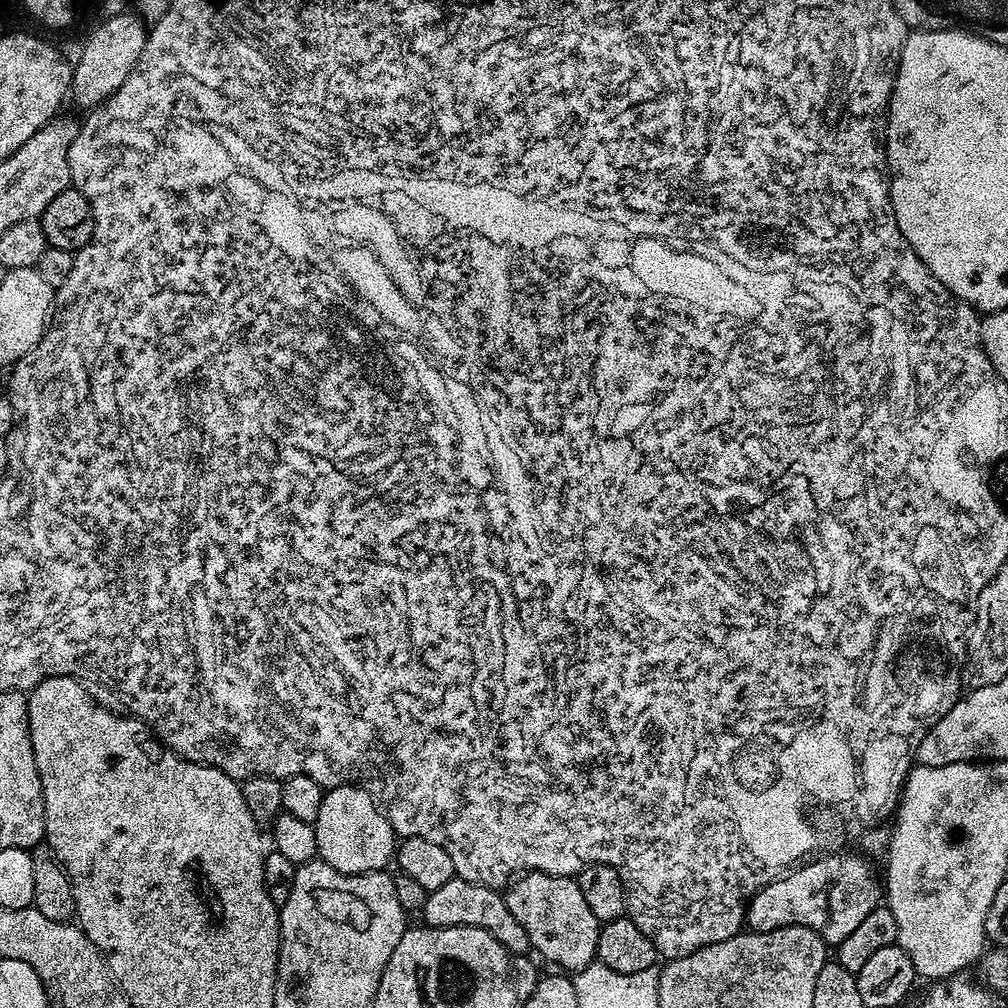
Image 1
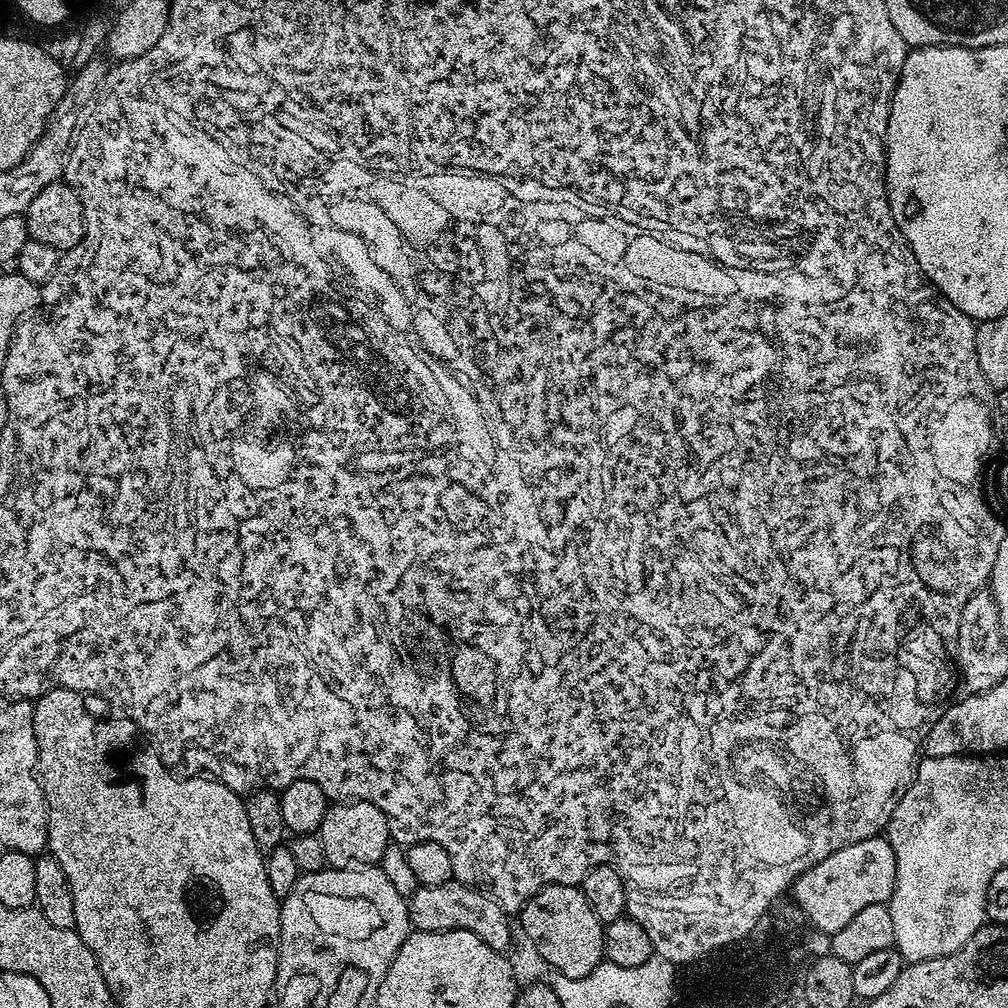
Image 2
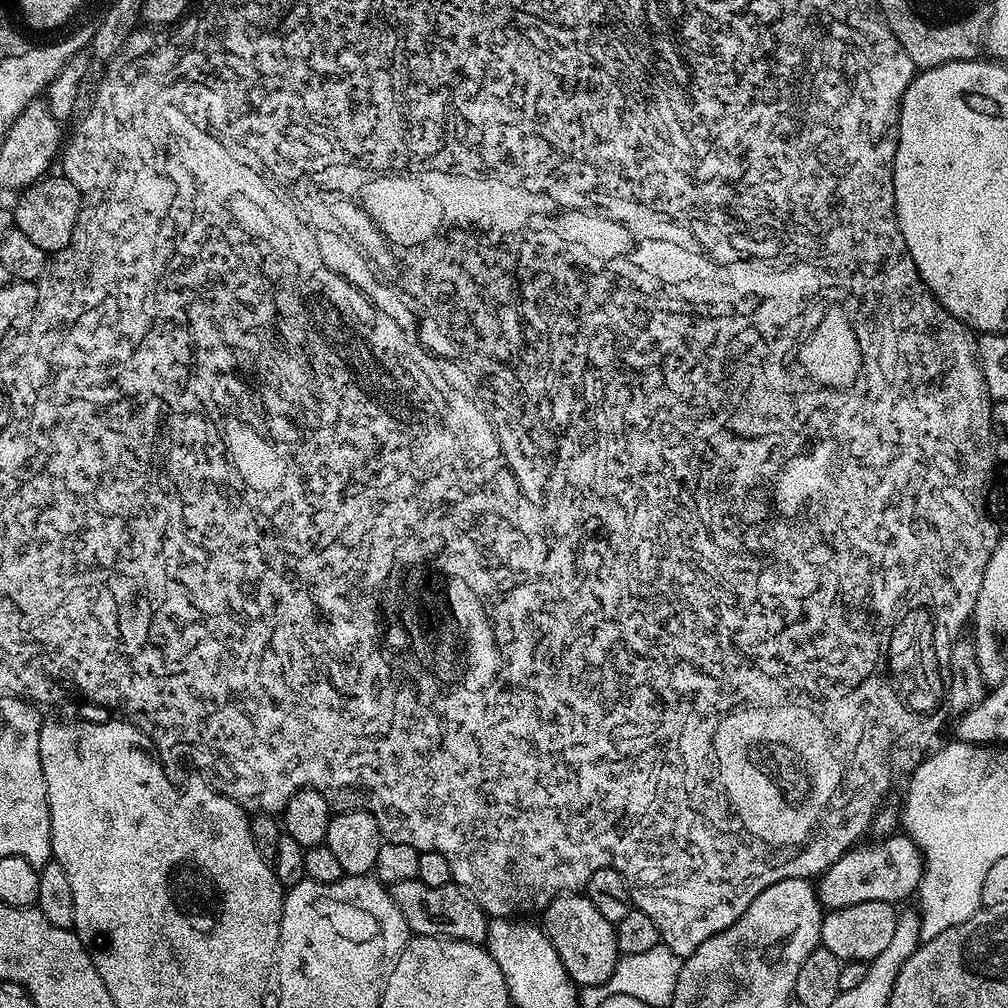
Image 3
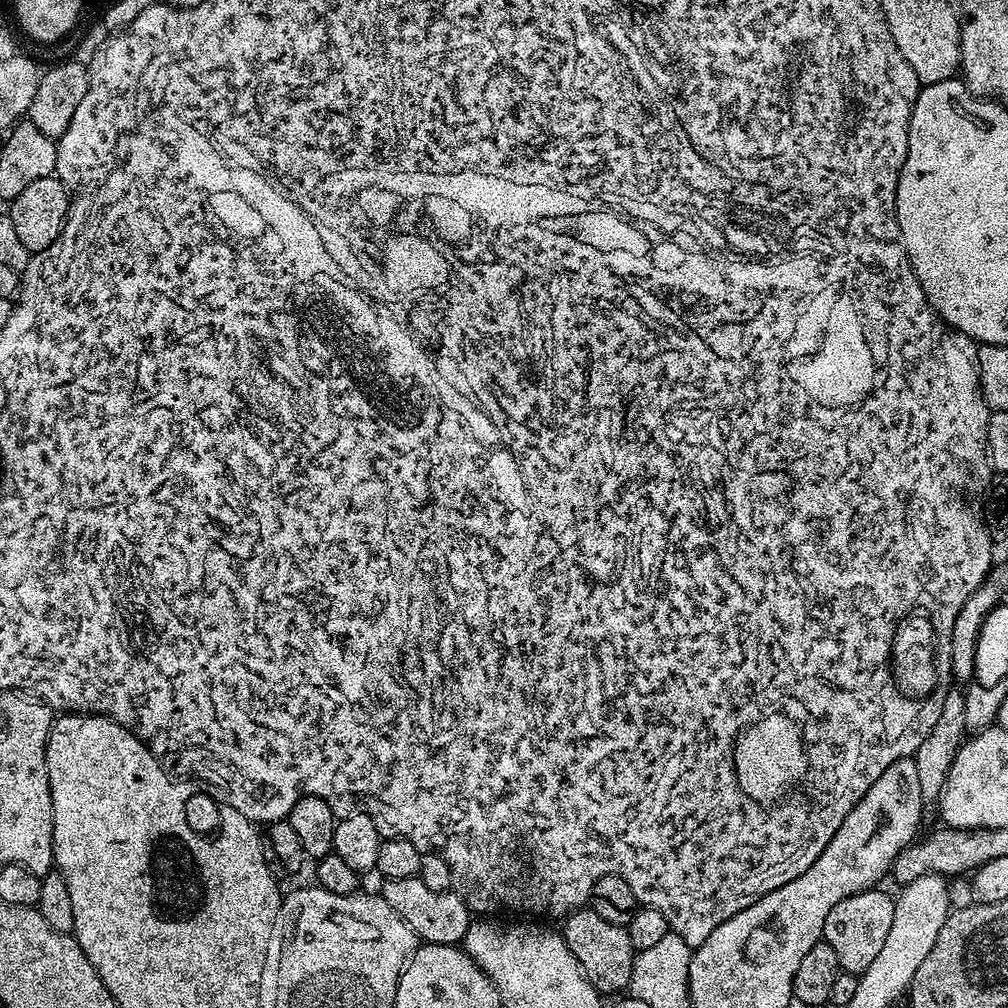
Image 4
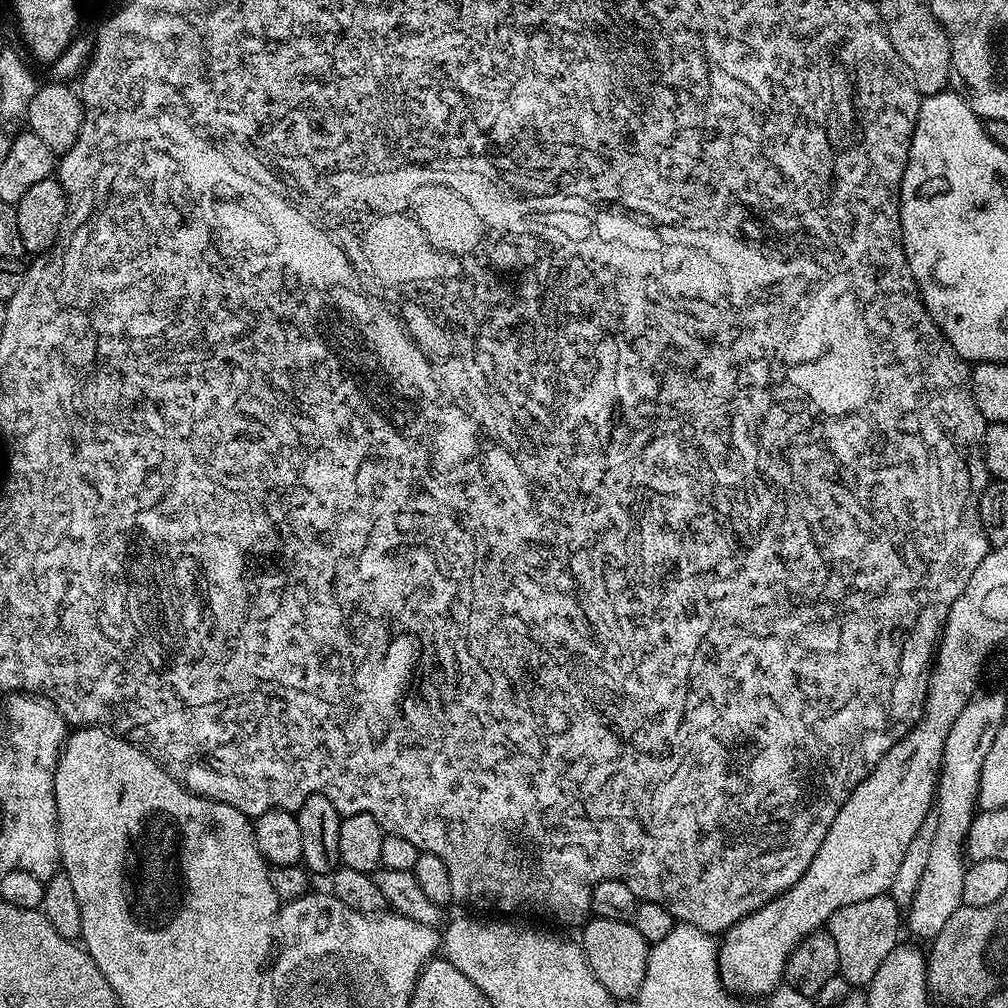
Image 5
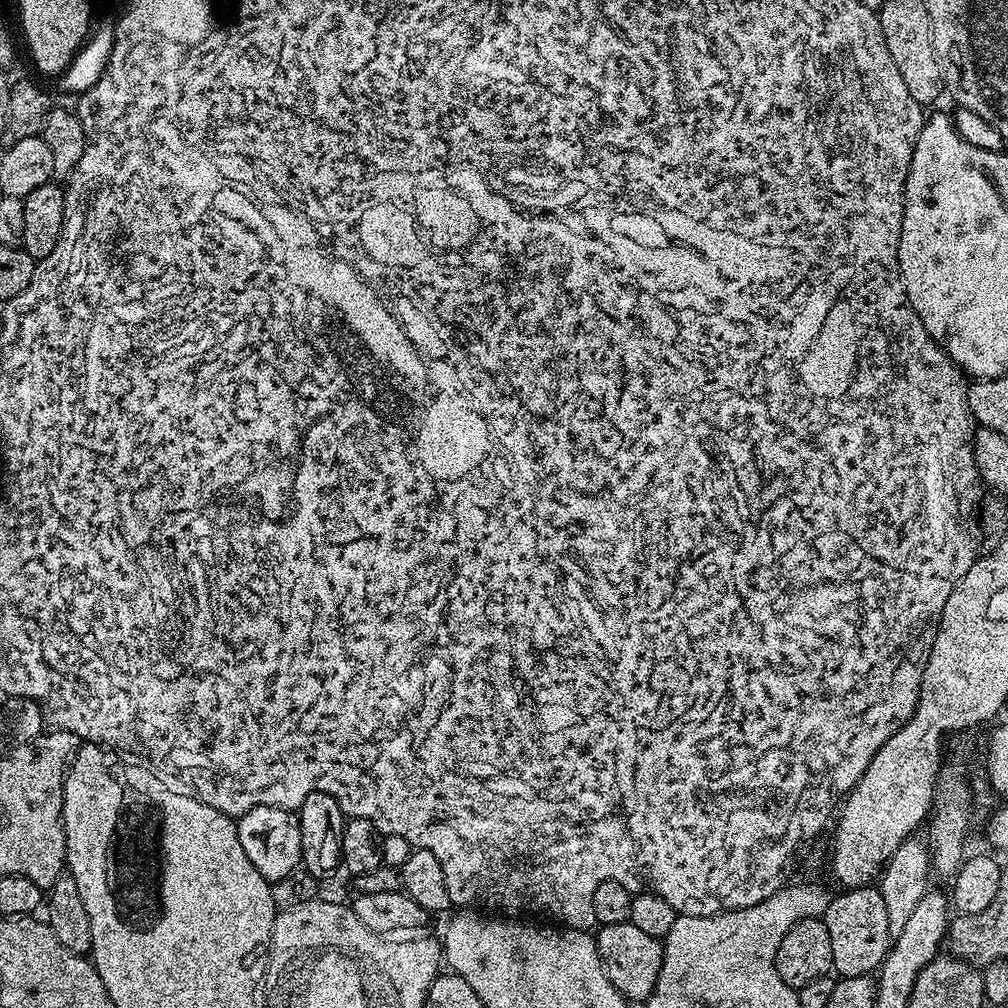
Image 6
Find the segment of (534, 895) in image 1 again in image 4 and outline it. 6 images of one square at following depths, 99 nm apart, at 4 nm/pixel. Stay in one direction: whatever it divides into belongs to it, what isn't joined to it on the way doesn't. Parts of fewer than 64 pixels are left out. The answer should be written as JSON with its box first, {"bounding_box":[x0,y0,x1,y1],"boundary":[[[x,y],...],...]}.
{"bounding_box":[562,906,636,993],"boundary":[[[585,906],[578,912],[563,921],[562,935],[570,954],[578,962],[583,970],[584,977],[596,987],[597,992],[623,993],[630,982],[630,974],[634,970],[636,961],[636,949],[630,942],[630,934],[623,924],[606,922],[606,918],[598,918],[598,914],[592,912],[591,907]]]}

